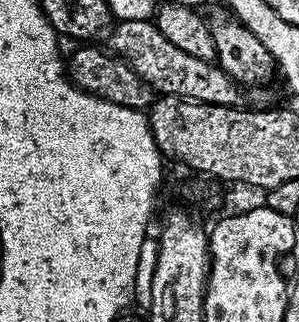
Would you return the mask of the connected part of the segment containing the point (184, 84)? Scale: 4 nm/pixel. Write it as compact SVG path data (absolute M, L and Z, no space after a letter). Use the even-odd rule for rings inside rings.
M151 18L119 21L111 28L107 39L107 46L112 54L125 59L134 69L134 73L138 73L138 77L142 77L142 81L150 84L153 92L161 96L173 95L179 99L193 99L196 103L223 107L234 107L241 102L240 84L235 83L218 62L202 60L178 49L159 32Z

